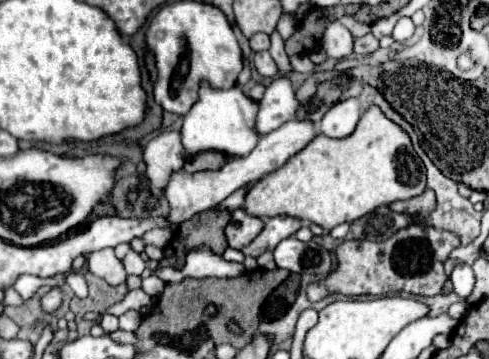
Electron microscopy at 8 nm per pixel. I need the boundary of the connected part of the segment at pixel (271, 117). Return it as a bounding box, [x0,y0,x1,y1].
[255,76,297,134]

